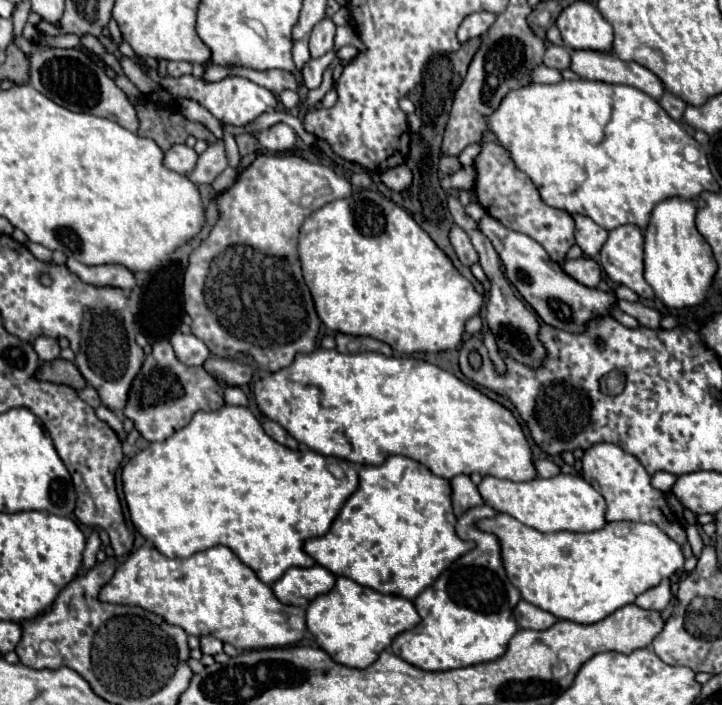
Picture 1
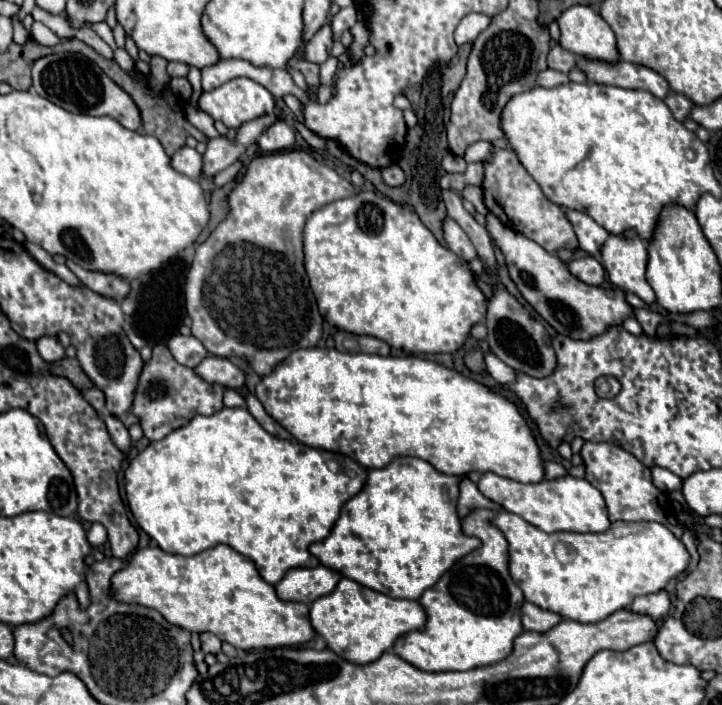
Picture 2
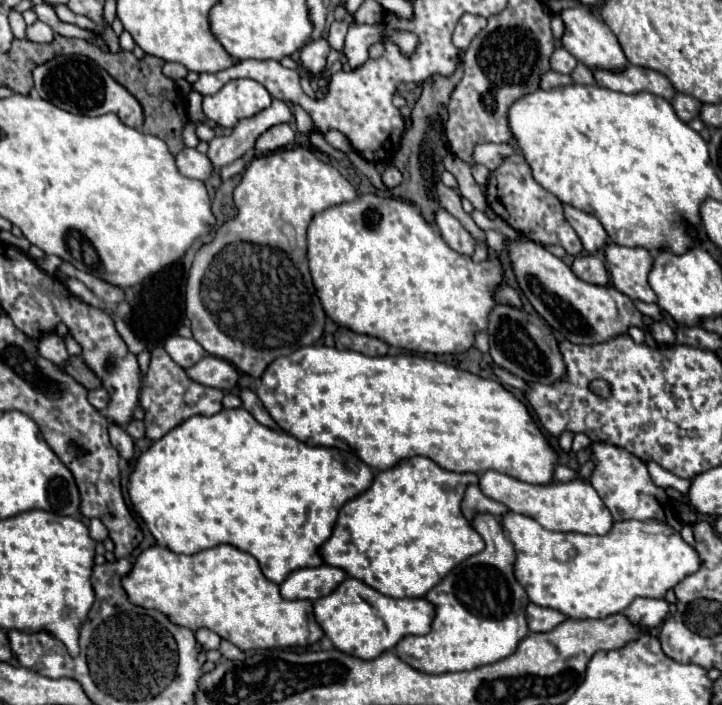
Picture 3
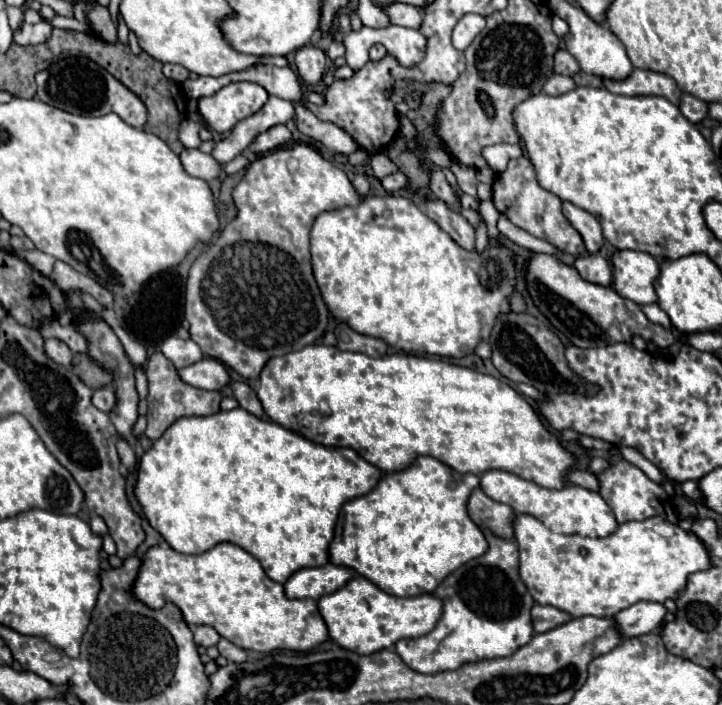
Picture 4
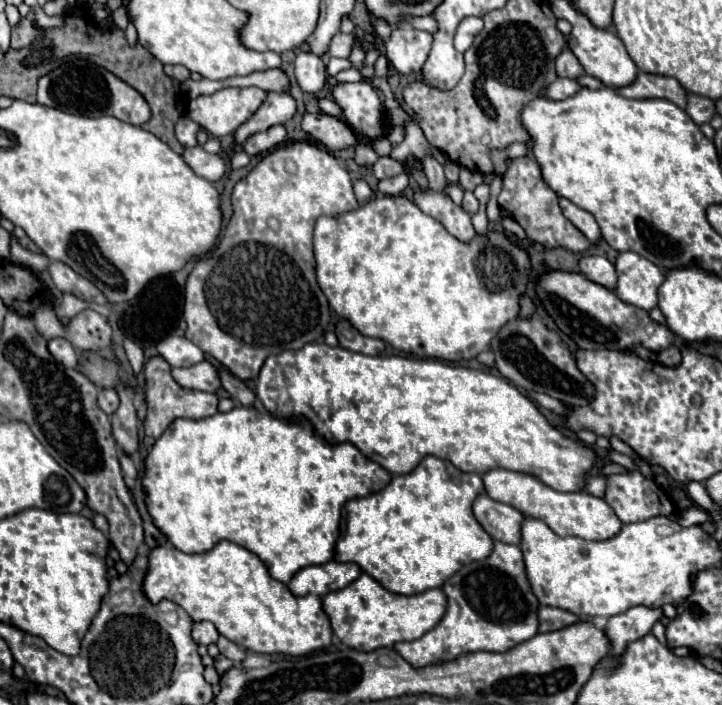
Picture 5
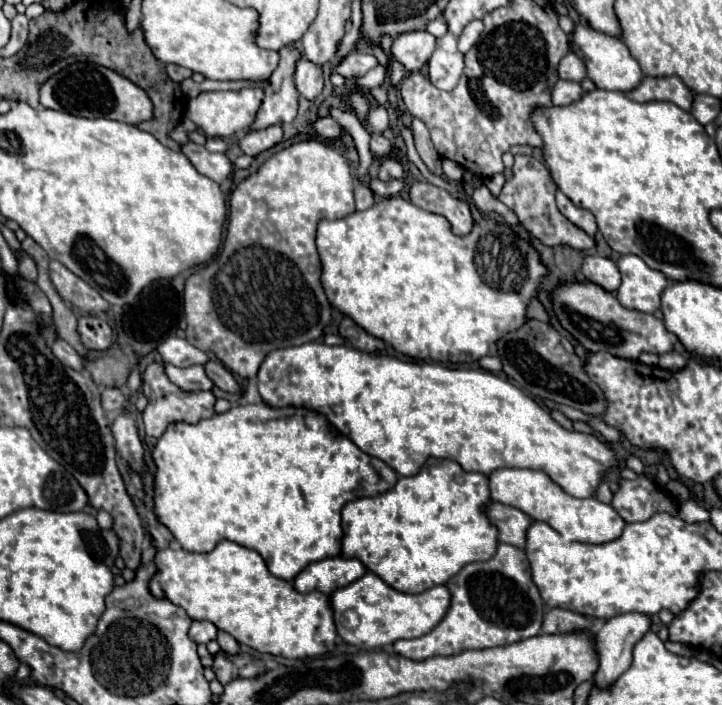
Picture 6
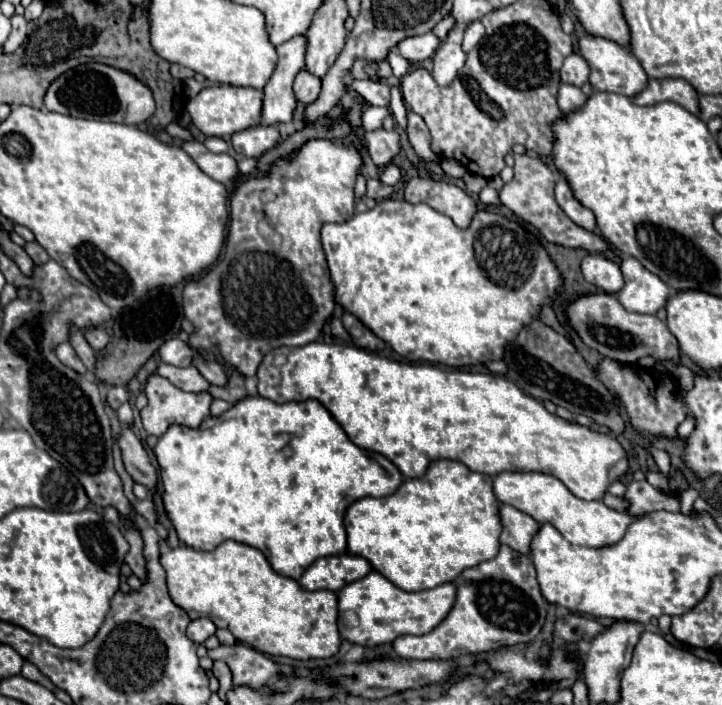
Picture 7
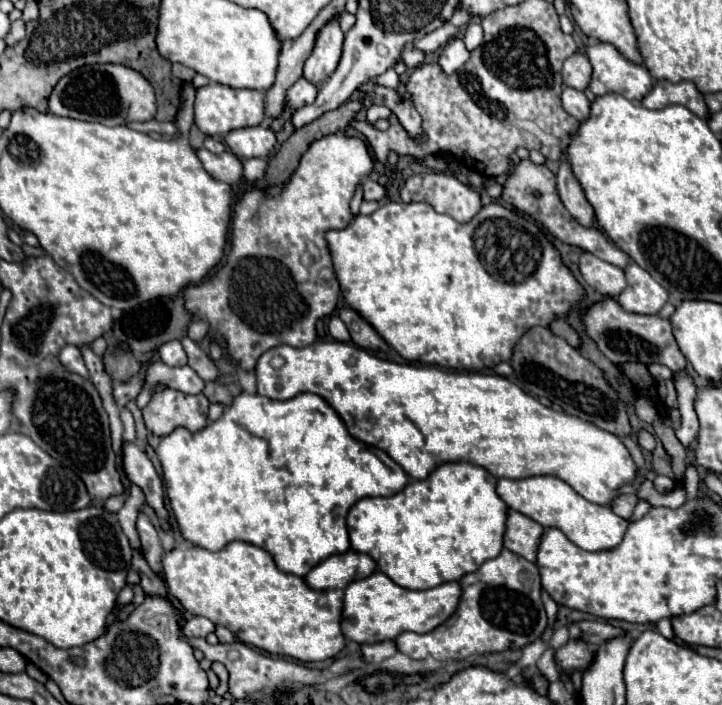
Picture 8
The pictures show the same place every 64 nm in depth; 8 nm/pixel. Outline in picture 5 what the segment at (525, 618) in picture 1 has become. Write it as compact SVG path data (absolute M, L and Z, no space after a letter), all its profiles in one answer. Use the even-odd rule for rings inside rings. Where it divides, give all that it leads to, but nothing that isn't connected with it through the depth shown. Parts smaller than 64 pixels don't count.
M542 606L538 610L538 620L540 620L540 632L554 632L580 622L576 614L562 608L550 608L550 606Z

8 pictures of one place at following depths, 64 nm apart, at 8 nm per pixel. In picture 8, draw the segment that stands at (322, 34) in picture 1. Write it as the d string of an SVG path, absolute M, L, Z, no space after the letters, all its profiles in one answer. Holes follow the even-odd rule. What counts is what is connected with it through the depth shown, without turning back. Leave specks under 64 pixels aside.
M300 78L292 88L288 88L286 92L286 100L284 100L284 112L276 118L270 118L270 128L272 132L280 132L284 122L292 118L292 114L296 110L300 110L306 104L312 104L312 100L316 100L316 86L304 78Z

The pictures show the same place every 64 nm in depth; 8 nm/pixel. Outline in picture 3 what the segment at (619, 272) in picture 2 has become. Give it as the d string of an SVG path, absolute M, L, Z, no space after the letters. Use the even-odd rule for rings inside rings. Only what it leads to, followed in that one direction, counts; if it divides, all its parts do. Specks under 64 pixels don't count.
M614 242L606 248L606 266L616 290L632 300L656 302L656 294L648 284L654 258L644 248L626 248Z

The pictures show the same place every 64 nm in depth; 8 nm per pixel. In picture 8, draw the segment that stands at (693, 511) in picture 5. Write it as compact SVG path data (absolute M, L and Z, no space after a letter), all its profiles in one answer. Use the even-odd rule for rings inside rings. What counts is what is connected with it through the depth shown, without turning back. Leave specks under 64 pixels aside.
M688 466L686 468L686 490L688 490L688 500L698 496L698 476L696 476L696 468Z

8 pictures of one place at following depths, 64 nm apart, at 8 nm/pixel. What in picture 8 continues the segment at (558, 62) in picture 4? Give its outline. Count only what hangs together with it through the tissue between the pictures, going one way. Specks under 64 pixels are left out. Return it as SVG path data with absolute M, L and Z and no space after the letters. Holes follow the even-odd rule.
M572 54L562 68L564 84L576 90L586 90L592 78L592 66L584 54Z

